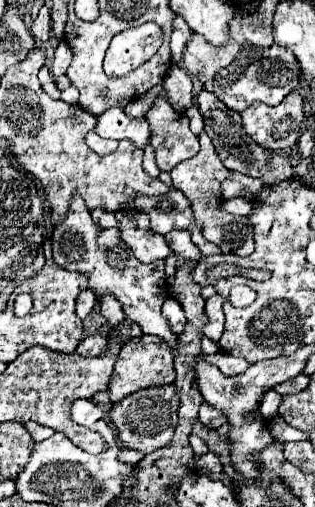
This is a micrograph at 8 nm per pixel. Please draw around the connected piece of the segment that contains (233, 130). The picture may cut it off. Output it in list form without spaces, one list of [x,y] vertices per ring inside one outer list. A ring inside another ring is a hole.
[[[200,90],[198,92],[198,108],[204,116],[204,124],[206,124],[206,134],[212,138],[212,144],[216,146],[216,152],[222,160],[222,164],[234,172],[242,172],[246,176],[254,176],[260,178],[266,184],[276,184],[282,182],[284,178],[292,178],[292,164],[288,158],[280,156],[278,152],[266,150],[262,146],[258,146],[256,142],[252,142],[244,130],[242,130],[242,122],[240,122],[240,114],[234,110],[228,110],[212,92],[208,90]]]

